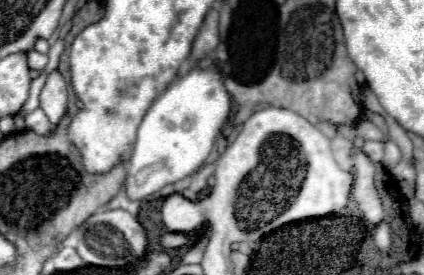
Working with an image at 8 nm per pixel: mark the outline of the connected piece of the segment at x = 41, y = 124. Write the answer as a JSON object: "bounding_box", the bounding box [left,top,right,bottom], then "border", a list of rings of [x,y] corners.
{"bounding_box":[24,108,54,136],"border":[[[38,108],[34,112],[30,112],[30,114],[26,114],[24,120],[26,120],[26,130],[32,130],[36,134],[44,134],[46,136],[46,134],[54,132],[54,126],[46,120],[44,112],[38,112]]]}

